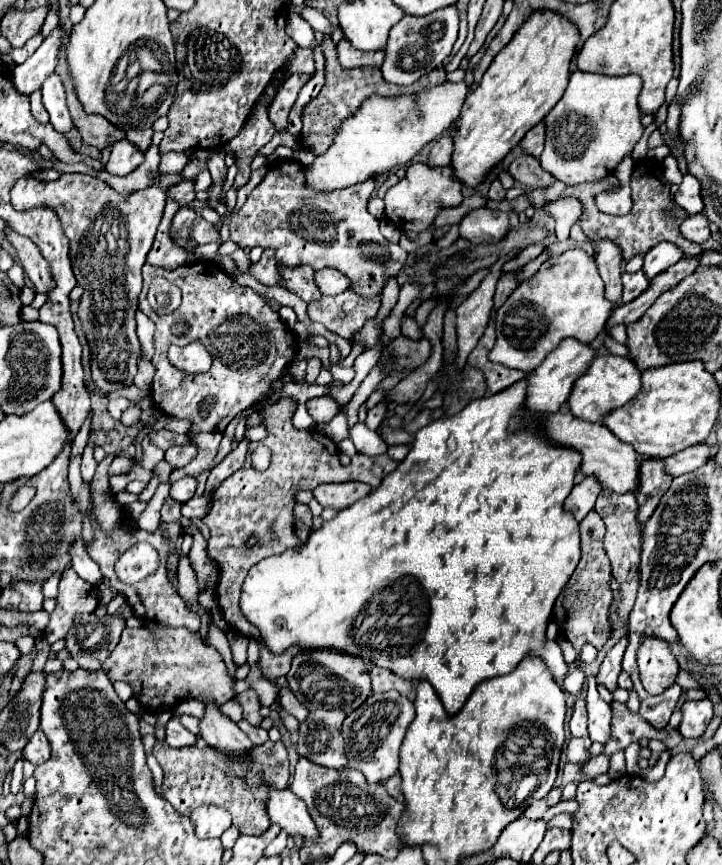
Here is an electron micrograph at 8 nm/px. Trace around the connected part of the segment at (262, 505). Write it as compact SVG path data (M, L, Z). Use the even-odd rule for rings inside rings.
M280 399L278 403L266 407L262 413L266 417L264 425L270 435L262 443L250 443L248 457L244 467L240 467L234 475L220 483L214 491L212 509L202 519L210 529L208 555L216 561L220 569L220 581L216 585L218 607L226 623L232 623L236 629L244 631L250 637L260 637L258 629L244 617L240 611L240 587L244 577L252 565L270 555L280 555L288 549L300 549L302 541L294 533L294 503L296 493L302 489L316 489L322 483L346 483L346 481L362 481L372 489L380 485L380 481L392 473L398 463L388 455L354 455L350 465L340 465L336 443L326 437L322 431L300 431L292 427L292 415L296 409L294 399ZM258 445L266 445L272 449L272 461L266 471L256 471L252 467L252 451ZM256 537L256 545L248 545L248 539Z

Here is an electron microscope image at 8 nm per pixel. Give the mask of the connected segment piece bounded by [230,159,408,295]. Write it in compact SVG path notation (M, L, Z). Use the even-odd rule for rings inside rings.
M286 159L286 161L274 161L268 163L268 171L260 185L248 195L244 207L234 215L230 227L232 227L232 241L236 241L240 247L264 247L272 249L278 267L298 267L298 265L310 265L314 271L322 267L336 267L344 271L352 279L352 289L364 295L376 295L382 291L386 277L398 275L402 265L408 259L408 253L388 239L382 237L378 229L378 219L372 217L366 209L366 203L376 187L376 179L368 177L368 181L356 183L346 189L336 191L316 191L310 189L306 183L306 171L308 167L300 161Z

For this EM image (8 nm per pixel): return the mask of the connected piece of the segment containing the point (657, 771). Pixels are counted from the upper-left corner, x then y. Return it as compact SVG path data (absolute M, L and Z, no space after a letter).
M669 749L665 750L659 757L656 765L648 770L641 770L639 776L643 777L642 779L646 779L647 781L654 782L660 780L665 772L666 765L671 757L671 752Z

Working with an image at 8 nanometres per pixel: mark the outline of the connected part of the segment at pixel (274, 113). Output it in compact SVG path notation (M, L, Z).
M298 73L298 75L290 75L288 81L284 81L284 85L280 87L278 95L274 97L274 101L270 103L270 119L274 121L278 131L286 129L288 123L288 113L292 109L292 105L296 103L296 97L300 93L300 89L312 79L312 75L306 73Z

